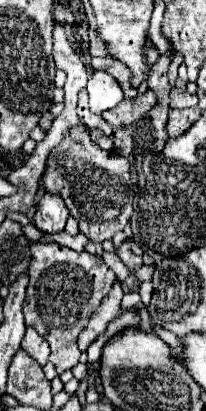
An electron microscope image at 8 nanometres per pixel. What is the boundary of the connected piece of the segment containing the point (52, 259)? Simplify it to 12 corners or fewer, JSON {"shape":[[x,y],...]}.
{"shape":[[33,244],[25,324],[57,374],[115,274],[101,256]]}

